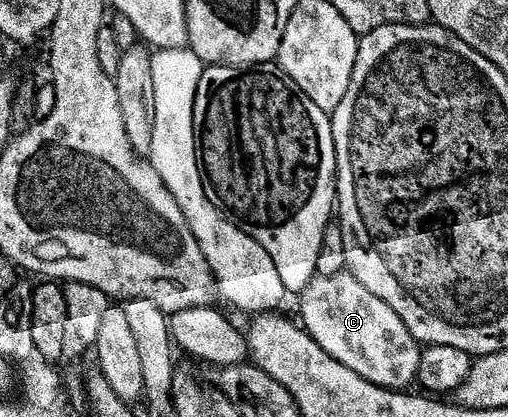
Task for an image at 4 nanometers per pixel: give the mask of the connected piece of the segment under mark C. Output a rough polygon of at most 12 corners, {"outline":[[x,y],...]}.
{"outline":[[351,272],[317,275],[299,323],[379,388],[417,383],[421,345]]}

